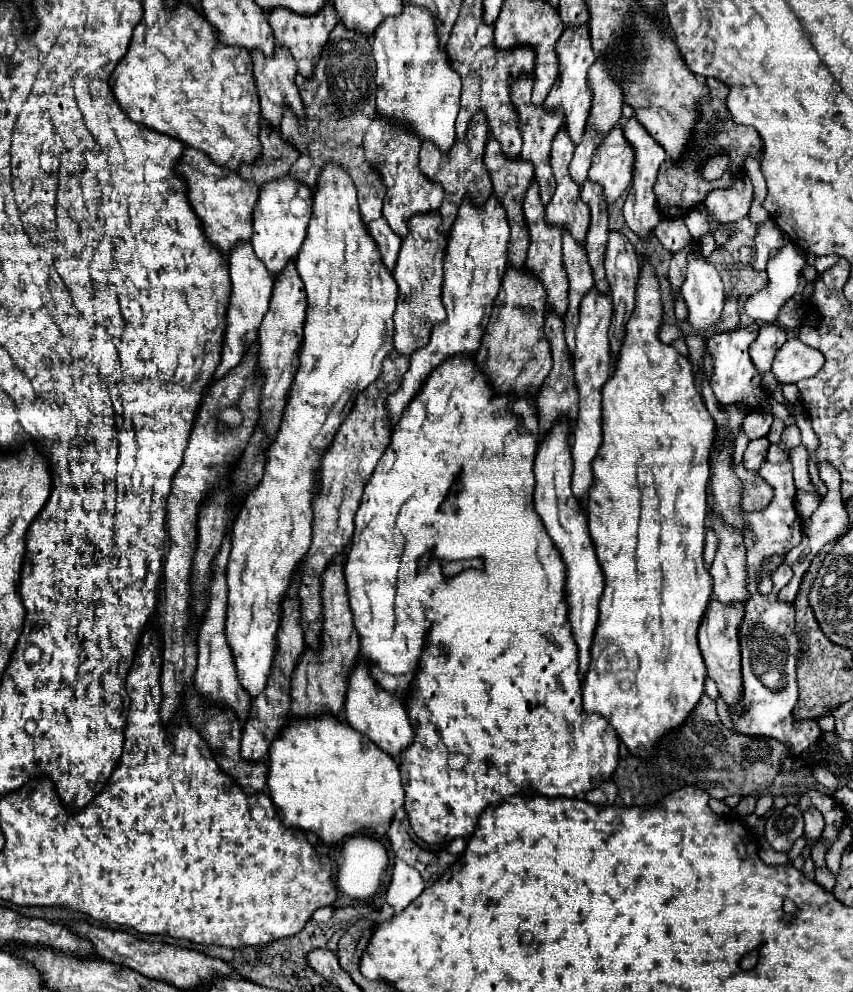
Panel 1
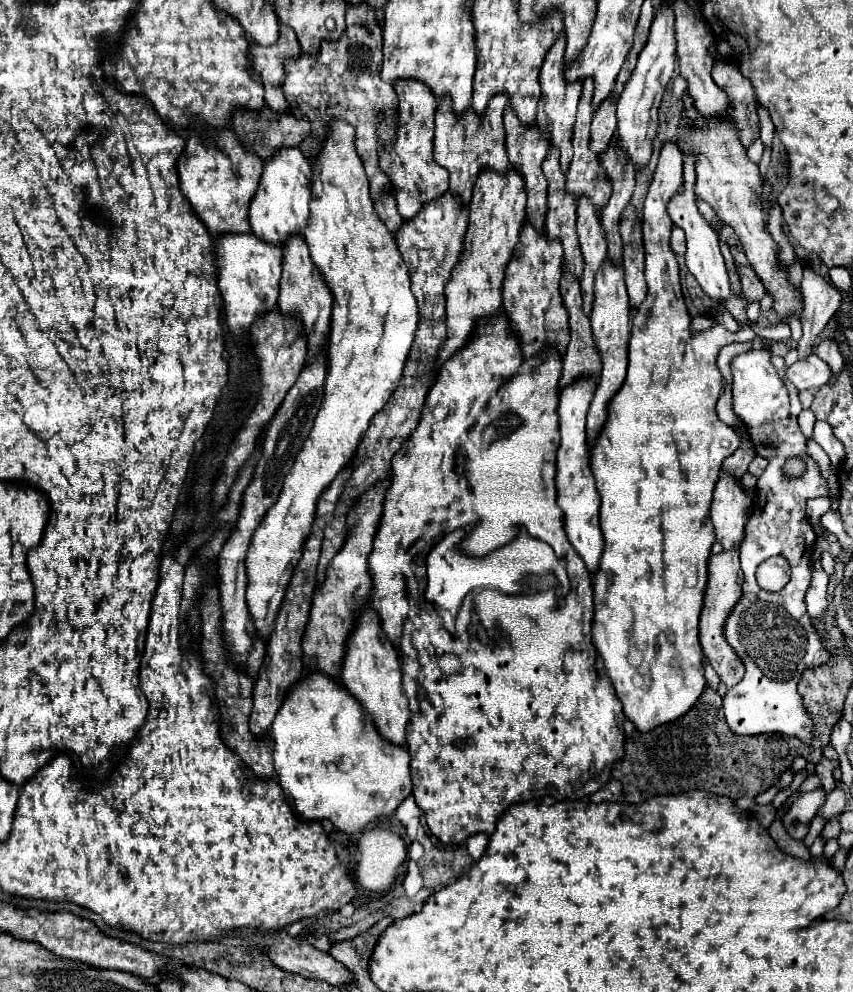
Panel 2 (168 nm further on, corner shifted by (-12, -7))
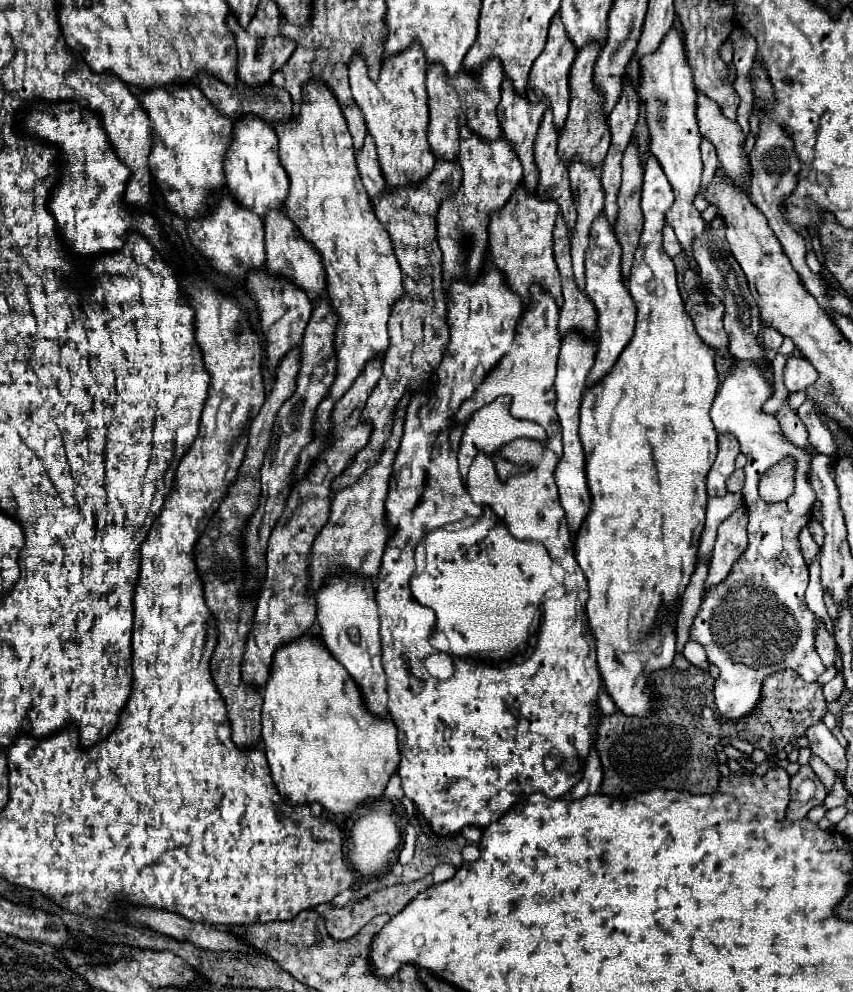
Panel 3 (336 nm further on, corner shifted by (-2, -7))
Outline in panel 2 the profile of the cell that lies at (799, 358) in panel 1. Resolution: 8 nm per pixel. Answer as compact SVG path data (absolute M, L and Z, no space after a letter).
M811 353L807 359L799 359L797 363L793 363L787 369L787 379L799 389L817 389L821 385L825 385L831 377L831 369L829 365L817 357L815 353Z

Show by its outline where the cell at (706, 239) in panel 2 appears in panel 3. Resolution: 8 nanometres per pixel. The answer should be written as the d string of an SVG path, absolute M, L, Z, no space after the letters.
M671 27L671 31L661 39L661 45L657 47L657 51L653 51L651 55L643 55L639 59L639 67L641 67L639 69L641 71L639 99L641 103L645 103L647 127L651 135L649 151L659 161L675 193L675 203L665 213L665 219L667 219L667 225L675 229L677 239L681 241L683 251L687 253L687 261L691 263L693 269L697 269L697 263L691 257L691 241L697 235L701 235L701 231L705 229L705 221L693 205L693 199L701 183L701 171L703 171L701 153L699 153L701 131L699 131L697 117L695 117L697 87L693 83L693 73L687 63L681 29Z

